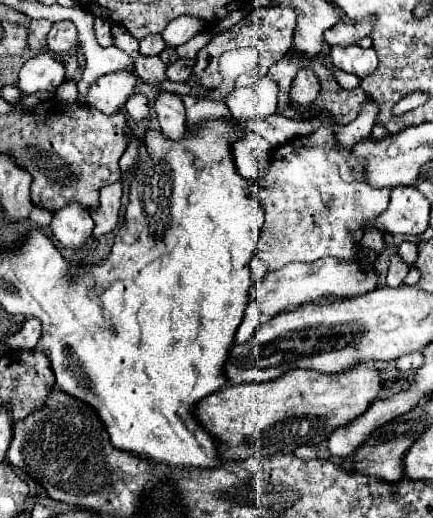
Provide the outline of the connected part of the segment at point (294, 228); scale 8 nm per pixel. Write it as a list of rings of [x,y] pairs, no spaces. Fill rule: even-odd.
[[[321,127],[313,135],[307,137],[295,137],[289,142],[275,149],[277,159],[271,159],[265,169],[265,173],[259,177],[253,195],[263,203],[265,207],[265,225],[259,235],[257,251],[255,255],[267,263],[269,271],[279,271],[287,263],[313,263],[323,257],[337,257],[345,261],[357,261],[357,241],[353,239],[353,233],[367,227],[367,223],[379,213],[387,209],[387,201],[391,195],[389,187],[375,189],[361,181],[355,181],[353,175],[353,159],[351,153],[341,149],[335,143],[335,137],[331,129]],[[343,165],[349,167],[349,175],[345,175]]]

